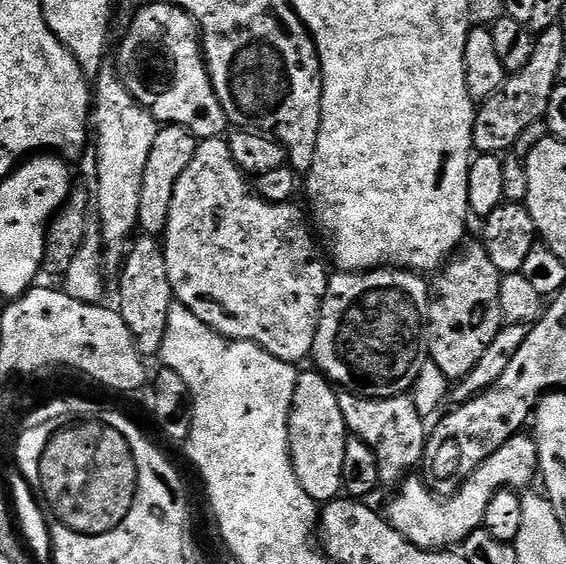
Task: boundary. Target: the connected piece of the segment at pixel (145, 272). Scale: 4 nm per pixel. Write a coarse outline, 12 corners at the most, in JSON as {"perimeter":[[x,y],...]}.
{"perimeter":[[137,236],[120,276],[120,317],[155,358],[174,304],[163,244]]}

